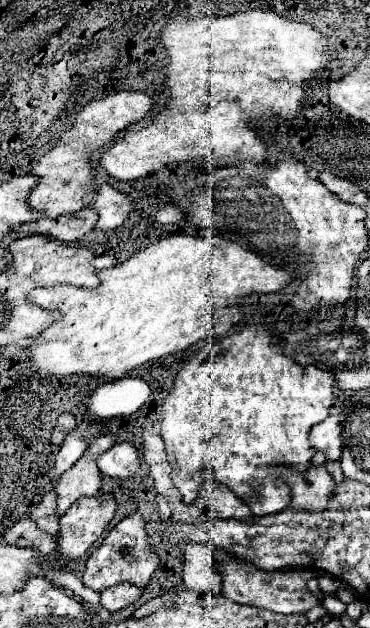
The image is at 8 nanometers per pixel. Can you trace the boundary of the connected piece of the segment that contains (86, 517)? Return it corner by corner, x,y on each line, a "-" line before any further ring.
98,494
90,498
82,496
60,518
60,558
72,560
84,556
84,552
102,536
116,514
116,508
118,506
112,494

